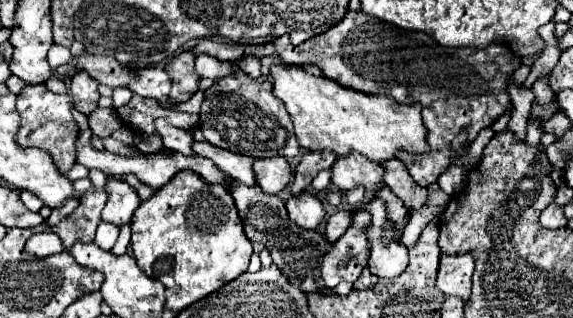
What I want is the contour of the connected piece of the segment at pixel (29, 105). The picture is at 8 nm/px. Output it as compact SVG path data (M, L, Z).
M26 85L22 89L22 93L16 97L16 107L22 115L22 123L20 129L16 133L16 143L20 147L38 147L44 149L52 155L54 165L62 171L68 173L72 169L72 165L76 163L74 159L74 141L80 133L72 113L70 113L70 95L56 95L52 91L48 91L46 85Z

